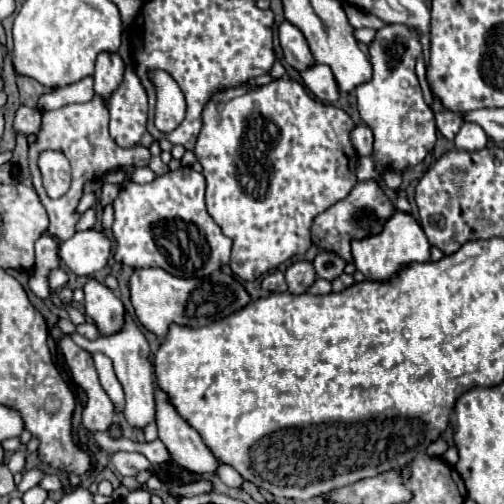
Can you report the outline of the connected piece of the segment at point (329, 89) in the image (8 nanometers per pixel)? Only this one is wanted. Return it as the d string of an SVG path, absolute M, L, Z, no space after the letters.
M314 63L310 69L300 71L300 77L302 77L304 85L306 85L320 101L328 101L328 103L338 101L340 91L338 91L338 85L336 85L334 75L330 73L330 67L328 67L328 65Z

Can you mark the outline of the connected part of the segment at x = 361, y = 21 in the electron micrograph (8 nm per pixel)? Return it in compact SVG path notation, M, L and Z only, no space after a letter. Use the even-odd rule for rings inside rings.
M344 3L344 11L348 15L348 21L358 29L358 27L372 27L372 29L382 29L386 27L386 23L366 11L360 11L358 7L350 5L350 3Z

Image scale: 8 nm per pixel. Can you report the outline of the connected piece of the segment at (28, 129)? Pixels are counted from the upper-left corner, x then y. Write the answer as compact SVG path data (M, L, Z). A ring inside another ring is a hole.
M20 107L16 111L16 119L14 119L14 129L22 131L26 135L36 135L40 131L42 125L42 113L36 107Z

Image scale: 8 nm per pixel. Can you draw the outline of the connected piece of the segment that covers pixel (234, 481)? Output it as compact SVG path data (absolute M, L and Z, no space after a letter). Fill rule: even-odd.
M220 463L220 467L218 467L218 475L220 475L220 479L228 485L228 487L234 487L234 489L242 489L242 477L240 477L240 473L236 471L236 469L232 469L230 465L224 465L224 463Z

